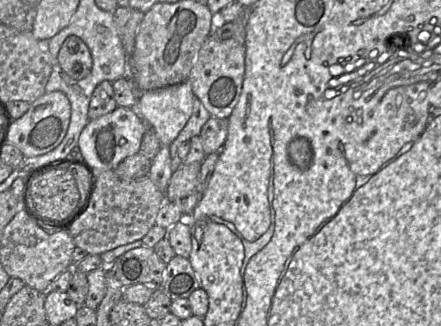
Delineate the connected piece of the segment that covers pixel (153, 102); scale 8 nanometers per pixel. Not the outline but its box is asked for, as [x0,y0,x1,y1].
[136,81,194,145]

